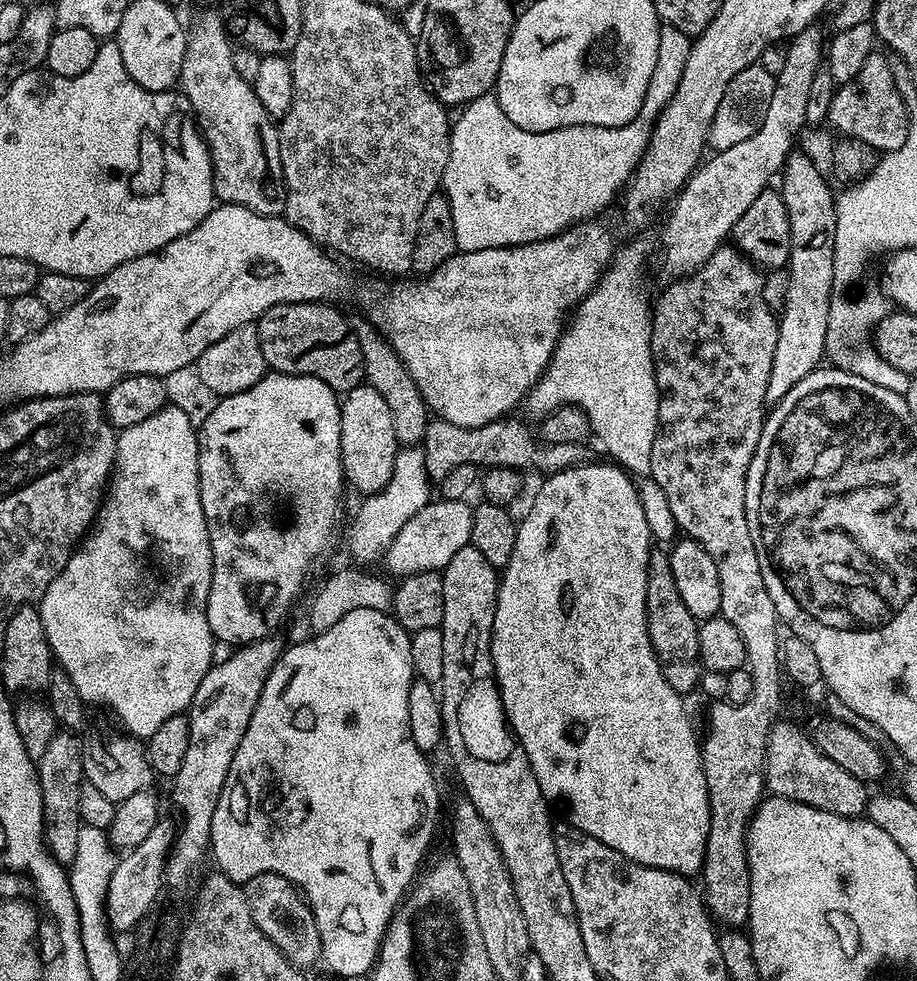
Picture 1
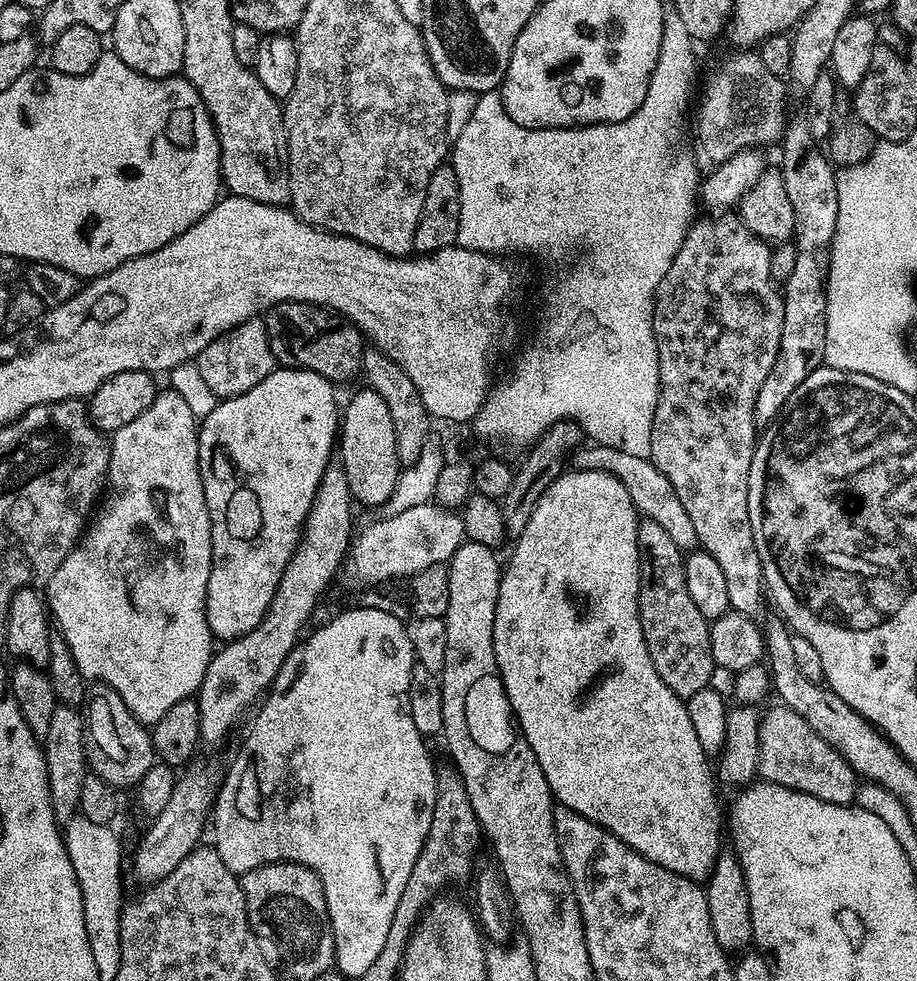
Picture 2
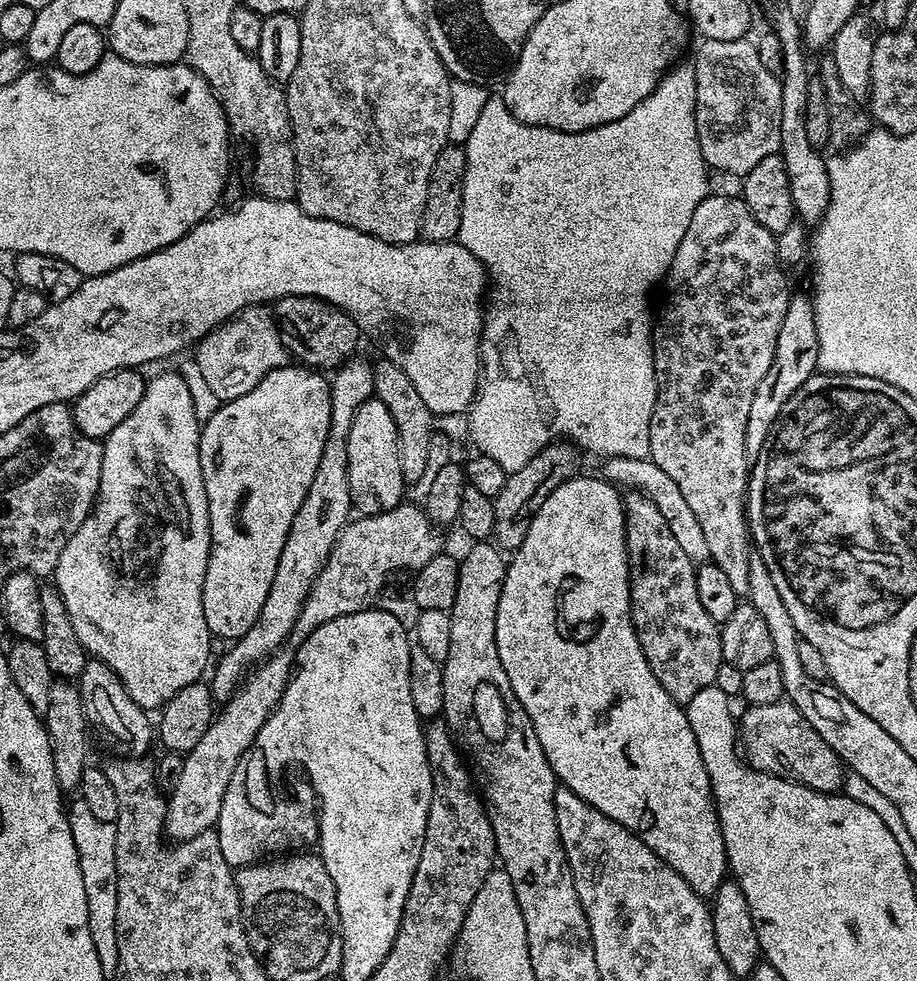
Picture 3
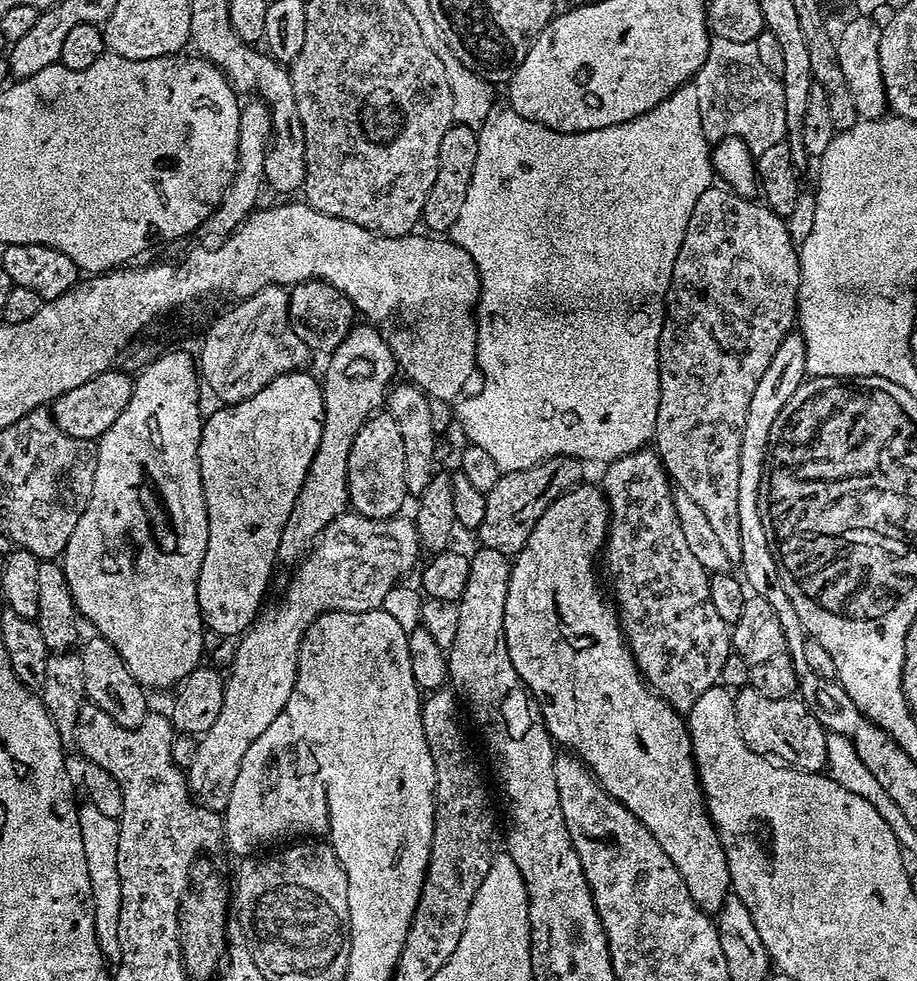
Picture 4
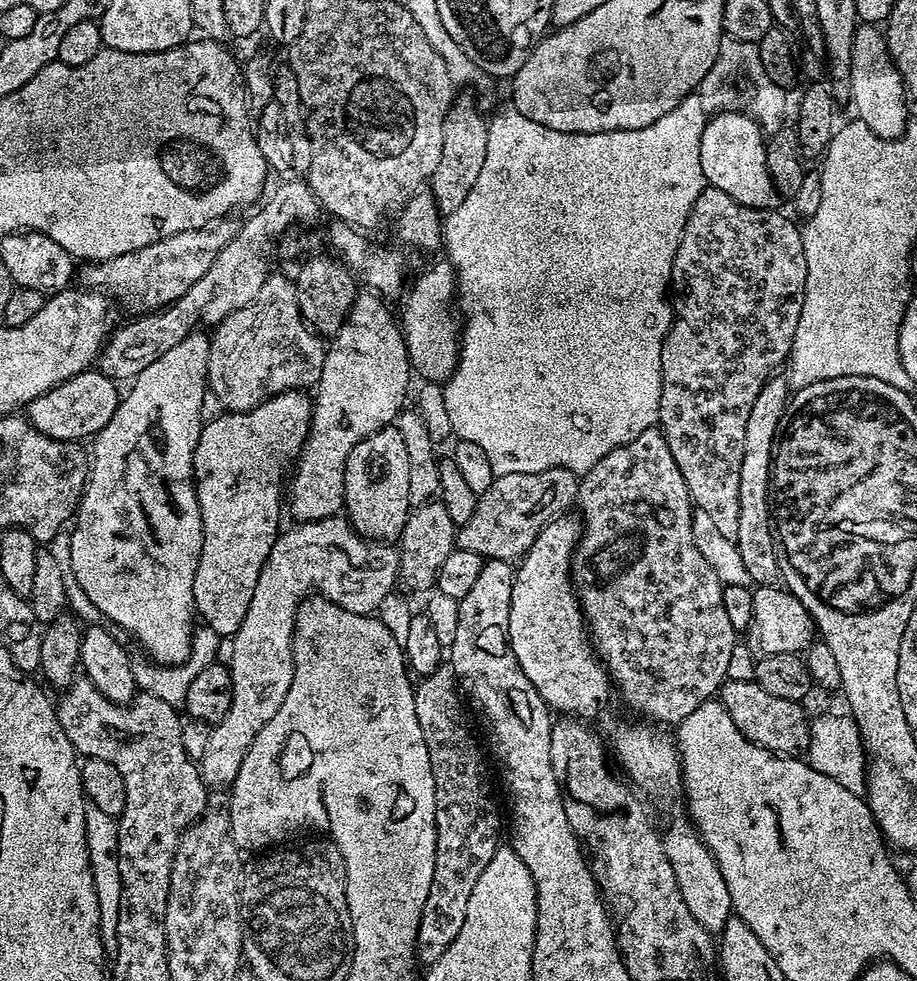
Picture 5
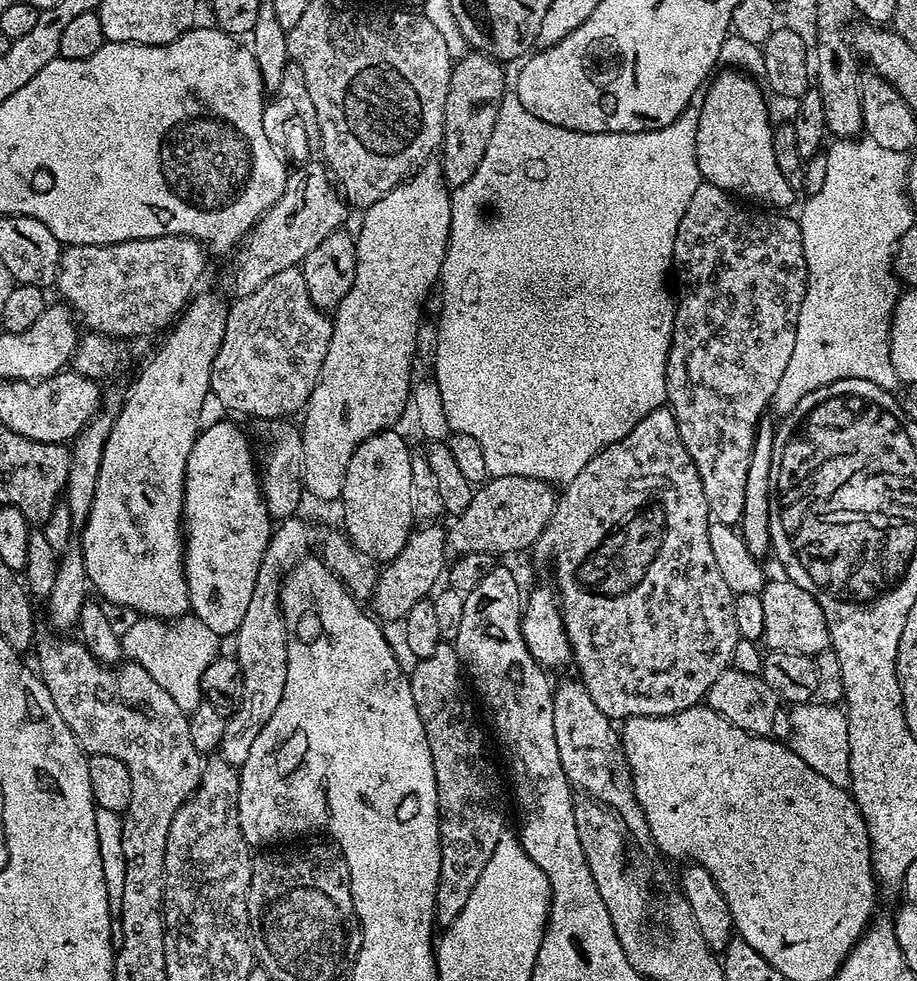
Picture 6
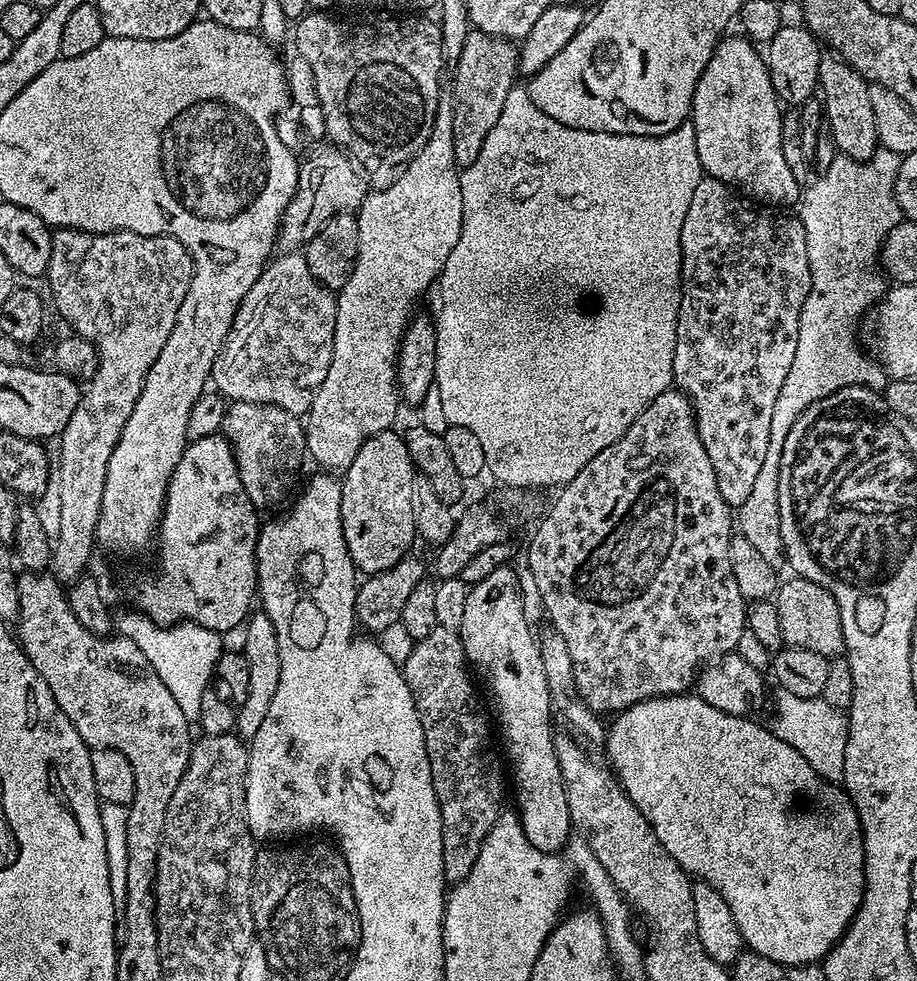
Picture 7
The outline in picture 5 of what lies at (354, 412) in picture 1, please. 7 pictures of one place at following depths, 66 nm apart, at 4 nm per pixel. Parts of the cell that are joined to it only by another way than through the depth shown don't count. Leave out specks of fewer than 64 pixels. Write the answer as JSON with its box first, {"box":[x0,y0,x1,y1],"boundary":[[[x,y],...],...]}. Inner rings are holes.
{"box":[344,426,410,542],"boundary":[[[389,426],[370,434],[354,450],[350,450],[350,458],[346,458],[344,471],[346,486],[344,487],[344,506],[346,519],[359,536],[367,540],[383,540],[392,542],[401,535],[409,518],[410,505],[410,458],[406,458],[406,442],[402,442],[402,434],[395,426]]]}

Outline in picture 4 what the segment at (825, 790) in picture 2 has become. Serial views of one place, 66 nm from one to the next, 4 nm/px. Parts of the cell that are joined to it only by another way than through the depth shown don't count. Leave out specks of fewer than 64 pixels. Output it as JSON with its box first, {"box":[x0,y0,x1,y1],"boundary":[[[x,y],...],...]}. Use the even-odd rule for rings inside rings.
{"box":[734,686,828,772],"boundary":[[[745,686],[735,693],[734,710],[740,733],[750,750],[803,772],[825,771],[828,762],[826,730],[803,700],[766,698],[766,694],[758,694],[758,690]]]}

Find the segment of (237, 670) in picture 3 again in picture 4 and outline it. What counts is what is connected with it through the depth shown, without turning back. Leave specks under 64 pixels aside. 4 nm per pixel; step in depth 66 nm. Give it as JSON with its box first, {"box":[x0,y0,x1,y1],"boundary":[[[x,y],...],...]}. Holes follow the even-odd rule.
{"box":[276,322,398,566],"boundary":[[[367,322],[353,326],[327,359],[328,365],[324,368],[324,376],[322,375],[324,389],[322,439],[318,441],[314,462],[310,462],[306,482],[302,482],[302,490],[298,490],[294,510],[290,510],[290,518],[282,530],[276,555],[281,565],[292,566],[303,560],[312,545],[320,539],[326,526],[330,526],[330,522],[334,522],[342,513],[349,511],[350,446],[364,423],[385,407],[388,389],[398,376],[394,354],[388,349],[388,344],[380,331]]]}

